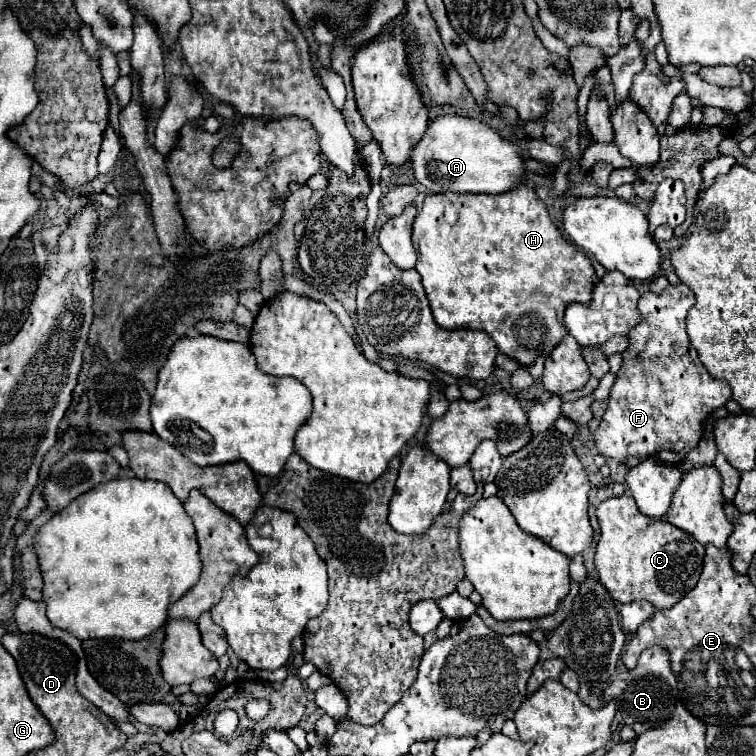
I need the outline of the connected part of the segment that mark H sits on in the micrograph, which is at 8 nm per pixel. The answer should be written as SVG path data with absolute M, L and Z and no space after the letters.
M518 185L514 189L510 189L508 193L500 193L500 195L454 195L454 193L430 193L424 203L420 213L414 219L414 233L412 233L412 243L414 249L418 253L418 261L416 261L416 271L422 277L422 285L424 291L428 295L430 307L432 307L432 315L436 319L436 323L442 329L460 329L460 327L468 327L468 329L482 329L486 331L494 343L498 345L498 349L508 355L510 359L514 359L516 363L528 367L534 363L534 359L540 353L550 353L560 341L562 337L568 333L564 327L564 309L568 303L588 303L592 297L592 277L594 277L594 267L590 265L590 259L580 253L580 249L572 243L568 243L558 227L552 223L548 209L544 205L544 201L538 199L536 191L528 185Z

